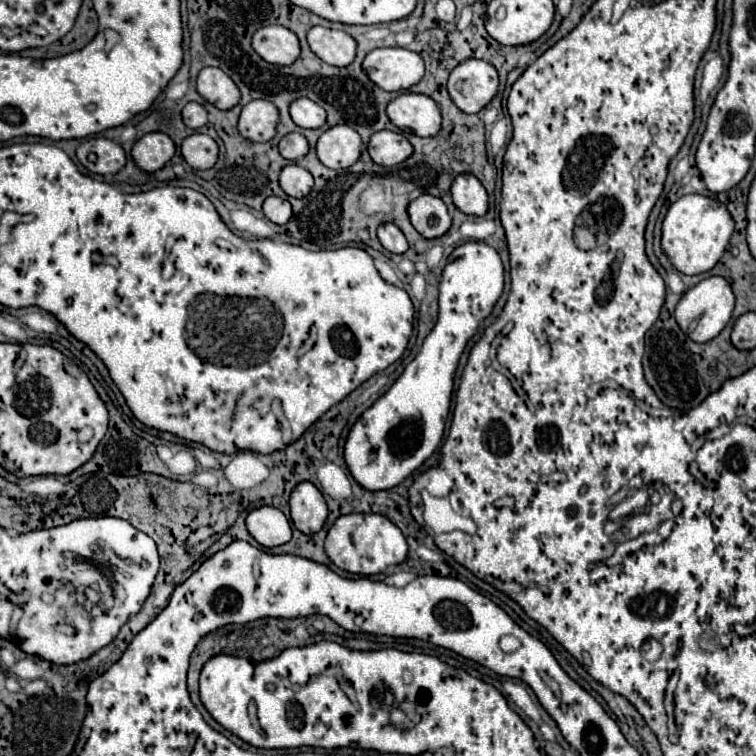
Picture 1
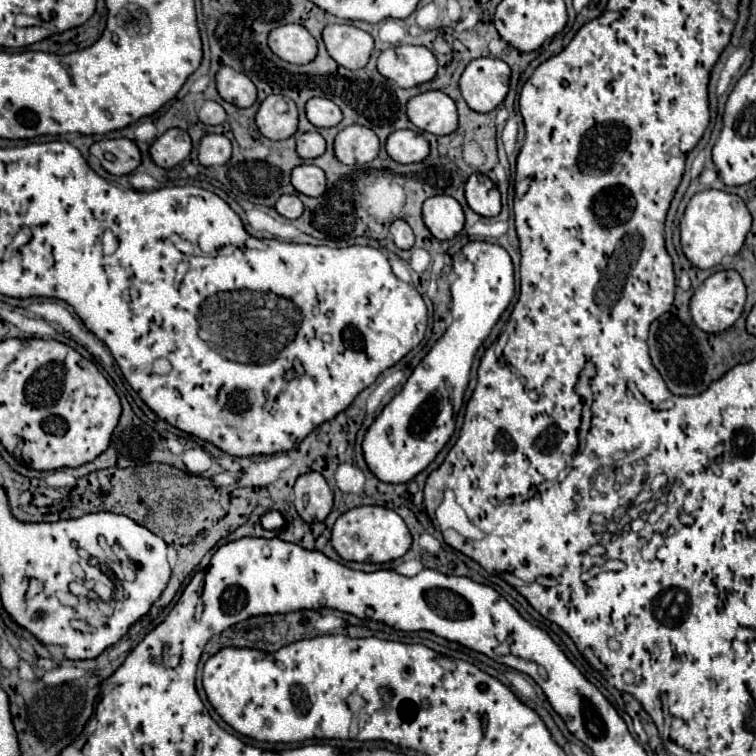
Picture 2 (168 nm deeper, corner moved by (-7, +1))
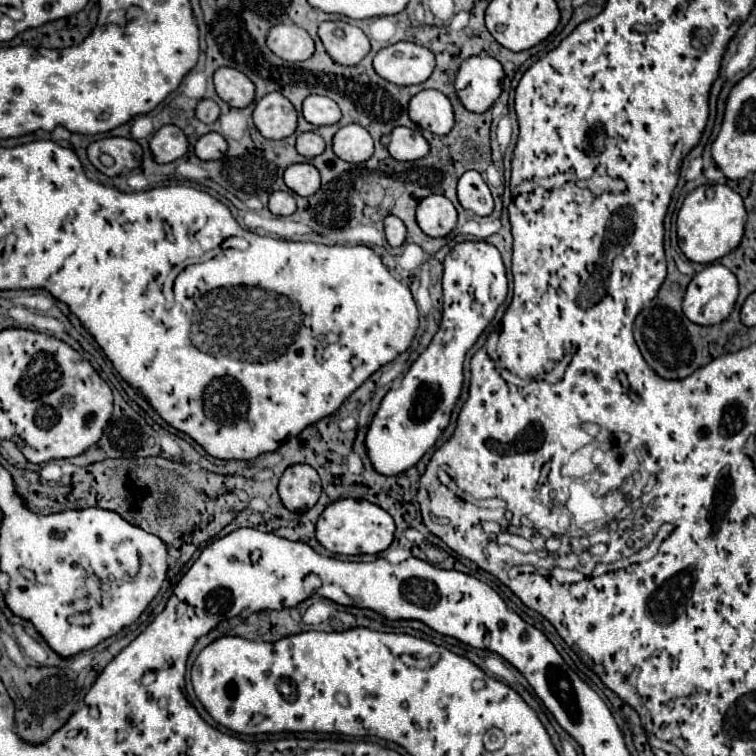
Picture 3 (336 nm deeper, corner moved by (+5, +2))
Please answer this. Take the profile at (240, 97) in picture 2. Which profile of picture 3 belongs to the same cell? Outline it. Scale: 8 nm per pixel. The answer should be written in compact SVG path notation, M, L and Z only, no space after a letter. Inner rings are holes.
M220 67L214 73L214 85L216 93L232 107L248 107L256 95L254 83L242 71L232 67Z

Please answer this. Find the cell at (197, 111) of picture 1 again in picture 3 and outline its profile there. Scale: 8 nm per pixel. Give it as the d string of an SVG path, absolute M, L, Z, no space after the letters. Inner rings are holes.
M202 99L196 107L196 117L202 121L202 123L214 123L220 115L220 107L216 101L212 99Z

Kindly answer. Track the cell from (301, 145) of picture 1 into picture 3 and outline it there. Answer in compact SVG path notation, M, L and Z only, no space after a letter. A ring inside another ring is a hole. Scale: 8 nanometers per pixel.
M302 133L298 137L298 141L296 141L296 149L306 159L314 159L326 149L326 143L324 143L324 139L318 133Z

